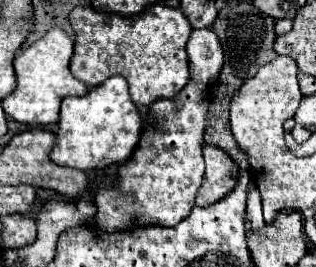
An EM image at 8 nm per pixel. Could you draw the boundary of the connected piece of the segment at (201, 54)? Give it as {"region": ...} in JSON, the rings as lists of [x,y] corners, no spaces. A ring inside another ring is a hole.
{"region":[[[210,28],[192,30],[186,50],[188,50],[188,62],[190,62],[190,78],[206,86],[216,82],[224,62],[218,36]]]}

